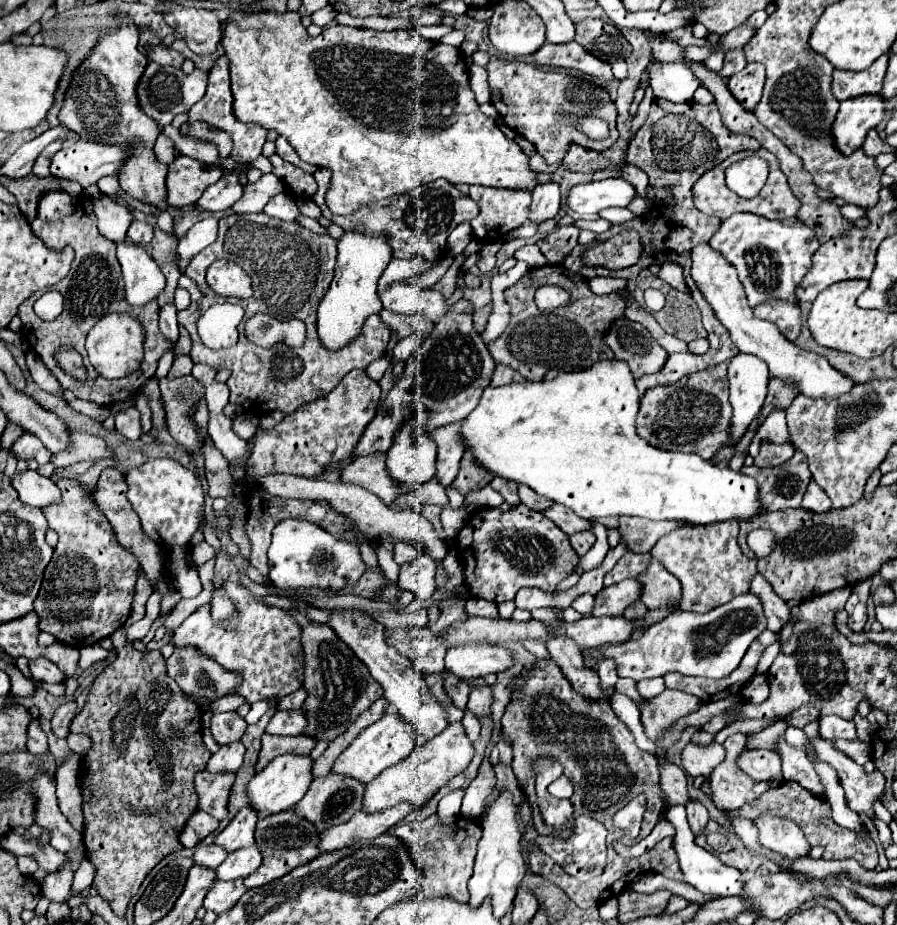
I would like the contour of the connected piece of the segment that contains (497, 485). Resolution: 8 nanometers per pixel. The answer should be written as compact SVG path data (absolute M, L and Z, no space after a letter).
M496 476L496 478L490 482L490 486L492 486L494 490L498 490L508 504L512 504L512 506L518 506L518 504L520 504L518 494L516 494L518 484L512 484L512 480L500 480L500 478Z

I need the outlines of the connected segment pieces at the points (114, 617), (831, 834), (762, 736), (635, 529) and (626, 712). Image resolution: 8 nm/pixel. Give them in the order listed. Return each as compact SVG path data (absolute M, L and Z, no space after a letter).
M58 478L56 486L62 490L60 504L44 508L44 516L48 526L58 534L58 544L46 566L42 588L34 600L34 612L40 616L42 632L80 648L108 638L124 626L130 616L138 564L132 560L132 554L116 544L116 532L112 532L88 486L70 478Z
M784 782L778 788L770 788L768 792L762 794L760 800L738 808L736 812L728 812L730 816L740 816L740 818L748 818L748 820L756 820L756 816L760 812L772 812L774 816L784 816L788 820L794 820L798 824L798 828L804 832L808 844L814 846L822 846L824 860L844 860L844 858L854 858L860 866L864 866L866 870L874 870L878 864L878 852L876 852L876 844L870 840L870 834L864 832L862 840L860 840L860 832L856 830L848 830L838 826L832 820L832 808L830 802L820 800L820 796L812 796L812 792L808 792L806 788L802 788L796 782Z
M780 720L764 729L763 731L754 734L752 737L747 737L746 747L748 749L768 749L774 750L778 739L785 733L788 724L785 720Z
M620 516L618 530L632 552L648 552L660 540L660 536L664 536L680 526L682 524L674 522L674 520L654 522L654 520L644 520L644 518L636 518L636 516Z
M618 692L612 694L610 704L612 704L612 710L616 712L616 716L618 716L618 718L632 730L638 748L644 750L644 752L654 754L656 746L644 736L644 730L642 730L642 724L640 724L640 710L638 710L638 706L636 706L628 696L618 694Z

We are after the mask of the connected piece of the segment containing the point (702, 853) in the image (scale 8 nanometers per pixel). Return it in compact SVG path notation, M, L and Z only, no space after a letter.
M672 806L666 810L666 818L674 824L676 828L676 836L674 836L674 846L676 846L676 852L678 852L678 860L680 860L680 868L684 872L684 880L688 884L692 884L696 890L704 892L704 894L720 894L720 896L740 896L744 898L744 892L742 892L742 884L740 884L740 870L738 868L732 868L732 866L726 866L722 864L714 854L710 854L708 850L696 846L694 842L694 834L688 826L688 820L686 820L686 808L684 806Z

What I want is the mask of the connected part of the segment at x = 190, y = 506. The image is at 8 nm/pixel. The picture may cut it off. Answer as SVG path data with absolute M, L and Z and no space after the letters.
M156 458L126 474L128 500L134 512L140 516L142 528L162 550L170 550L174 544L188 546L192 534L198 530L198 516L204 506L204 492L194 472L186 470L178 460Z

